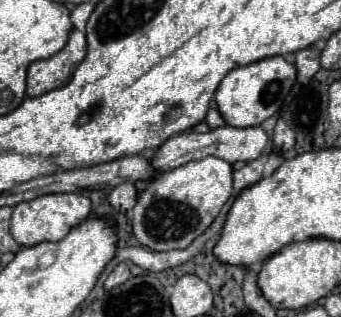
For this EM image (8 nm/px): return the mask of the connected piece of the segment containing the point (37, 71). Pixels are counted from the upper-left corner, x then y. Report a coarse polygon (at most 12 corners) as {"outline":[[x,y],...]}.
{"outline":[[72,29],[62,51],[28,67],[26,95],[62,87],[86,55]]}

